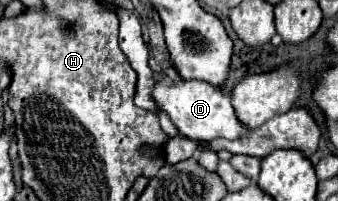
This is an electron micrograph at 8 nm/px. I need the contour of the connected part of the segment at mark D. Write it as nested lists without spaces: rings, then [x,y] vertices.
[[[182,80],[176,84],[158,82],[154,86],[152,98],[156,100],[158,108],[168,112],[176,128],[192,140],[200,140],[200,142],[210,142],[216,138],[236,140],[250,132],[250,128],[238,120],[230,94],[224,94],[218,86],[212,86],[208,82],[202,82],[202,80],[190,80],[190,82]]]

